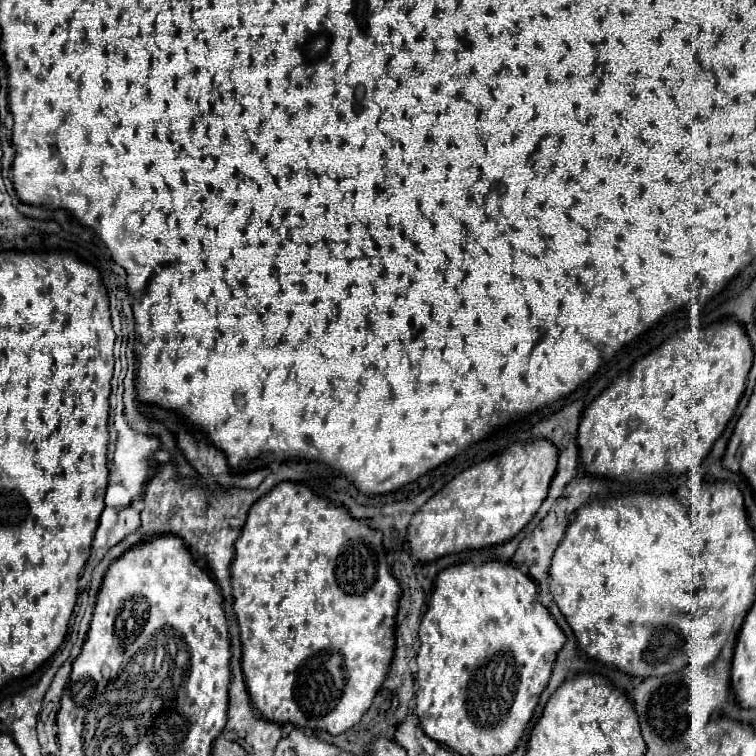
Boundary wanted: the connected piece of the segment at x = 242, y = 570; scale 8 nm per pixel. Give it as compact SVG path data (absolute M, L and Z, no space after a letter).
M281 482L269 494L265 494L253 508L249 510L249 518L241 536L235 544L235 560L231 564L231 586L235 598L235 614L241 628L241 642L243 642L243 674L247 692L251 698L253 708L261 718L273 720L277 724L293 724L293 726L307 726L307 728L321 728L331 734L341 734L359 724L361 716L373 702L373 696L381 688L387 678L393 652L395 652L395 622L397 612L401 608L401 586L393 576L387 564L387 550L383 546L383 534L377 528L371 528L369 520L359 520L349 514L347 508L337 506L335 502L317 496L305 482Z

